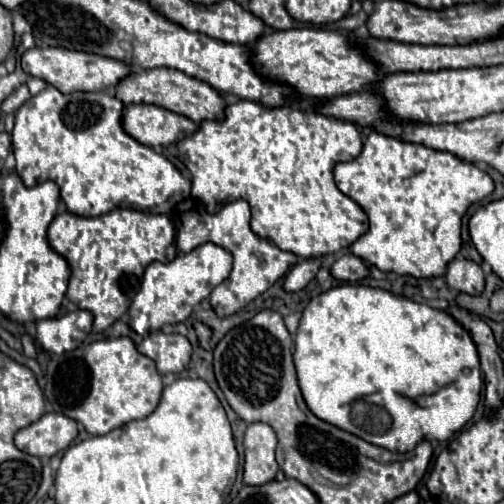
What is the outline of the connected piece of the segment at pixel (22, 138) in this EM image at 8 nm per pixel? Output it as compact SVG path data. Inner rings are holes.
M46 87L42 93L38 93L36 97L30 97L14 115L14 131L12 131L12 147L14 147L14 157L16 157L16 173L20 175L20 179L24 181L26 187L34 187L36 183L44 183L44 181L54 181L60 187L60 197L66 203L68 211L74 215L82 215L82 217L98 217L104 215L112 209L122 209L122 207L132 207L132 209L140 209L146 213L170 213L180 201L190 197L190 181L186 177L182 177L182 173L162 155L158 155L154 149L138 143L136 139L132 139L124 129L122 129L122 111L124 105L110 95L108 91L76 91L76 93L60 93L54 87Z

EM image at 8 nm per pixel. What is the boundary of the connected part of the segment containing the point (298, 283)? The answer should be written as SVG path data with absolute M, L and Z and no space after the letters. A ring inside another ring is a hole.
M304 259L298 265L292 267L292 271L286 275L286 283L284 289L286 291L300 291L308 285L308 281L316 275L316 271L320 269L320 259Z

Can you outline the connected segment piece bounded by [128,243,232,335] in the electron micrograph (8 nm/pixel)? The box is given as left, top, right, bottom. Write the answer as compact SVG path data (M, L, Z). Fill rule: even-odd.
M204 243L190 253L178 255L170 263L152 263L146 267L142 287L128 307L128 327L138 335L158 331L164 325L176 325L190 317L194 307L204 301L216 285L220 285L232 271L232 255L214 245Z

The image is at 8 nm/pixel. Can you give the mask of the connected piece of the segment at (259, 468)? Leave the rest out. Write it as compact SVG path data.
M250 423L244 433L244 485L262 485L276 477L276 435L266 423Z

